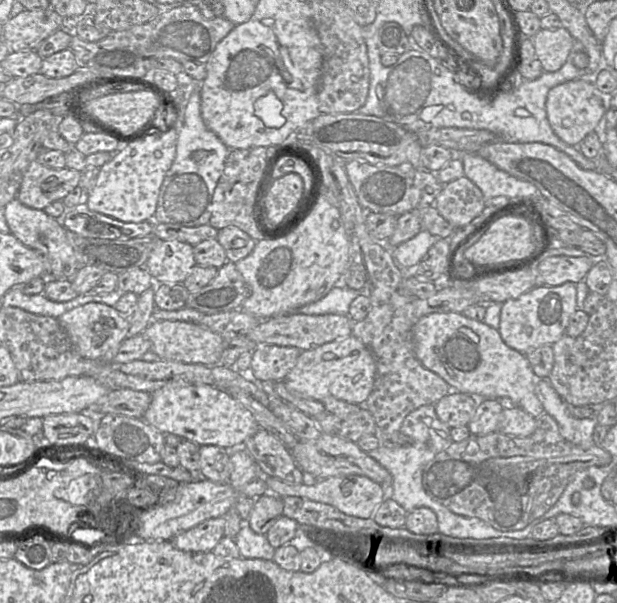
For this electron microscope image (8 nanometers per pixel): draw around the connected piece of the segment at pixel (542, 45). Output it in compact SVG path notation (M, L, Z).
M564 28L540 29L532 42L544 72L555 72L565 63L574 44L574 38Z

